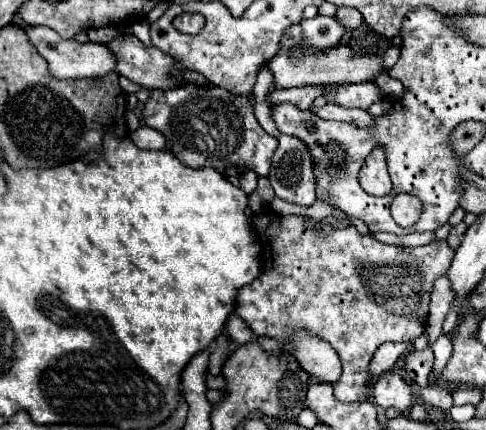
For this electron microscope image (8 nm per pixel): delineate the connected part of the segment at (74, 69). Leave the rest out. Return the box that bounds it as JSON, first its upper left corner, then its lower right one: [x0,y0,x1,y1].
[24,27,116,79]

